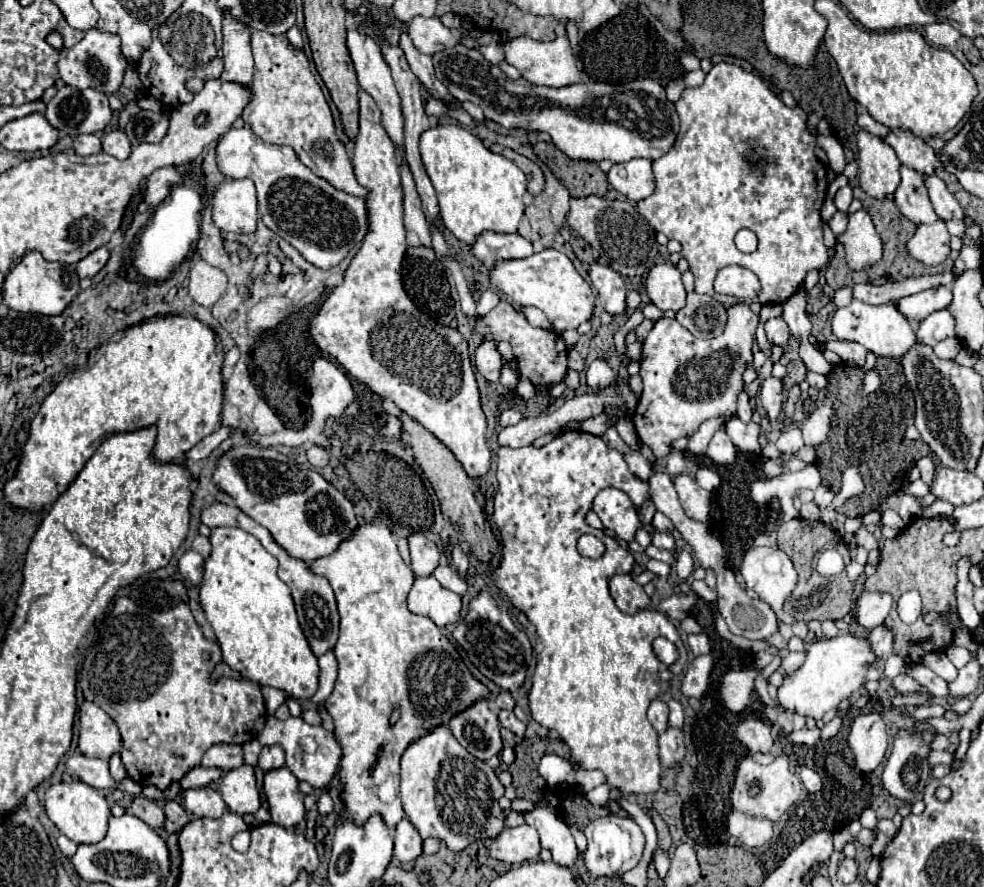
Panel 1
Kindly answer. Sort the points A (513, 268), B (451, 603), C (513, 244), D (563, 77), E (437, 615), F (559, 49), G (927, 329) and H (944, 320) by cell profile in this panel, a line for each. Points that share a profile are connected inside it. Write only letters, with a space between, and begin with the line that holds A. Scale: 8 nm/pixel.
A
B E
C
D F
G H

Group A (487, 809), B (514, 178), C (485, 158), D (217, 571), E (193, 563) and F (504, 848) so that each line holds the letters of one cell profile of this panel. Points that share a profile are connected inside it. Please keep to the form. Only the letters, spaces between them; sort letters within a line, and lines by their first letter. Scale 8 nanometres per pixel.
A
B C
D
E
F

